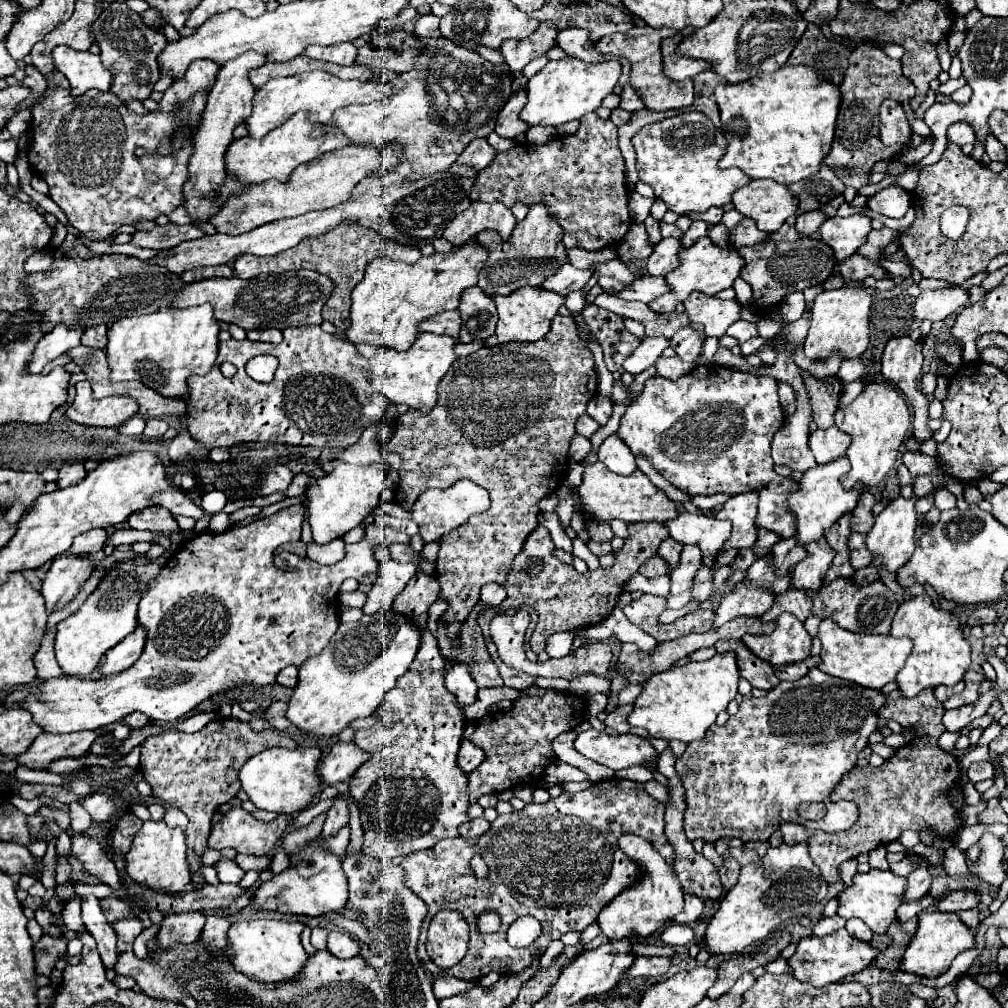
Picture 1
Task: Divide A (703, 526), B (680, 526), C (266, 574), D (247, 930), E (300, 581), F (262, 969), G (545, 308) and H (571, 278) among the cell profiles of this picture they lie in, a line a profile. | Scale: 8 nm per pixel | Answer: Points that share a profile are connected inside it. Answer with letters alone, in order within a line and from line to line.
A B
C E
D F
G
H

